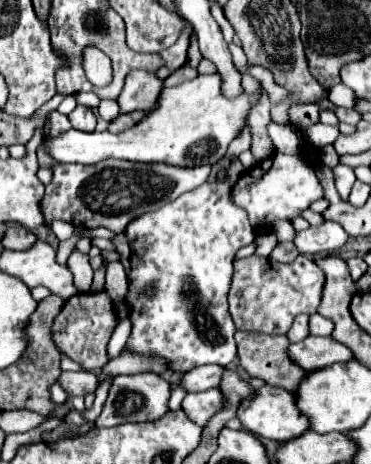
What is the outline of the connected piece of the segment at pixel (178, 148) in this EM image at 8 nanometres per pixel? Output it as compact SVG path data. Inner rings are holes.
M218 74L208 76L196 76L194 80L184 82L176 88L166 88L160 94L160 108L150 112L142 122L138 122L134 128L124 130L120 134L110 132L80 132L80 130L68 130L58 136L44 136L44 148L46 154L56 162L80 162L80 164L98 164L106 158L122 158L132 162L168 162L176 166L202 166L202 164L216 164L224 158L228 144L242 132L246 126L246 118L252 110L252 106L258 104L258 94L242 92L238 98L226 98L222 94L222 78Z

